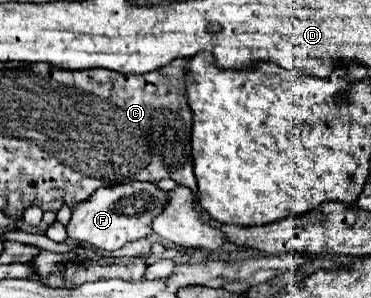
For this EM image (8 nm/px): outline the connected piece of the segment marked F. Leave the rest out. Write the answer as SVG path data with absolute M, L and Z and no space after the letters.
M126 183L102 187L94 193L94 197L90 197L90 201L72 209L72 219L66 227L68 237L106 251L120 249L126 241L148 237L152 233L150 221L164 209L166 197L168 193L158 189L154 183Z

